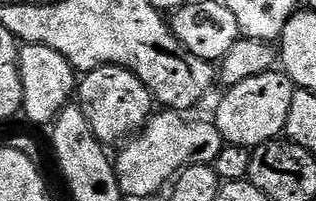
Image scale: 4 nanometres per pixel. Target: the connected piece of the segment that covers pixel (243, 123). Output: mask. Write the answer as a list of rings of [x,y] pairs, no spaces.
[[[278,69],[269,70],[261,76],[241,80],[241,84],[226,87],[223,99],[215,110],[213,121],[221,132],[224,143],[229,146],[257,147],[280,137],[286,131],[289,108],[293,108],[293,96],[297,87],[286,74]]]

